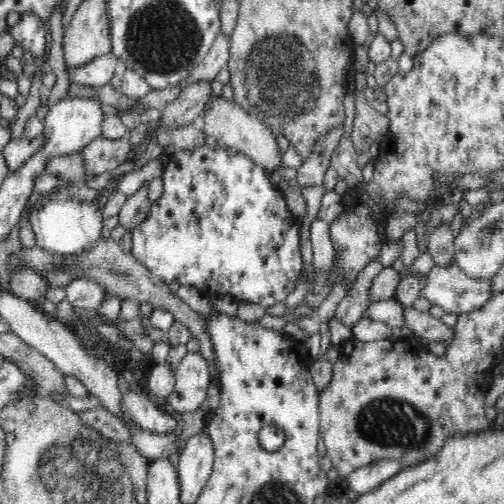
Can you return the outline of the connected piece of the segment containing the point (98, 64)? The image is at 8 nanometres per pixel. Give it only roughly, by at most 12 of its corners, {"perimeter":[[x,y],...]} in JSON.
{"perimeter":[[110,52],[67,70],[70,83],[99,87],[114,74]]}

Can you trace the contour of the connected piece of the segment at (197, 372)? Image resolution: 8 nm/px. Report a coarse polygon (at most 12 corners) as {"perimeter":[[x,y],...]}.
{"perimeter":[[185,352],[165,405],[181,416],[204,408],[211,384],[202,354]]}

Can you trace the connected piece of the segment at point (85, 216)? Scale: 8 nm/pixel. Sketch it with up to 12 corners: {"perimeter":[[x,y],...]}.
{"perimeter":[[65,192],[32,202],[36,246],[58,256],[90,250],[103,211]]}

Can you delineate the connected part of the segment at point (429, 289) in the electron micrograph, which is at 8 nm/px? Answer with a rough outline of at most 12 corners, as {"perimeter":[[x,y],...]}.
{"perimeter":[[456,260],[434,265],[420,290],[460,315],[493,296],[493,277],[471,277]]}

